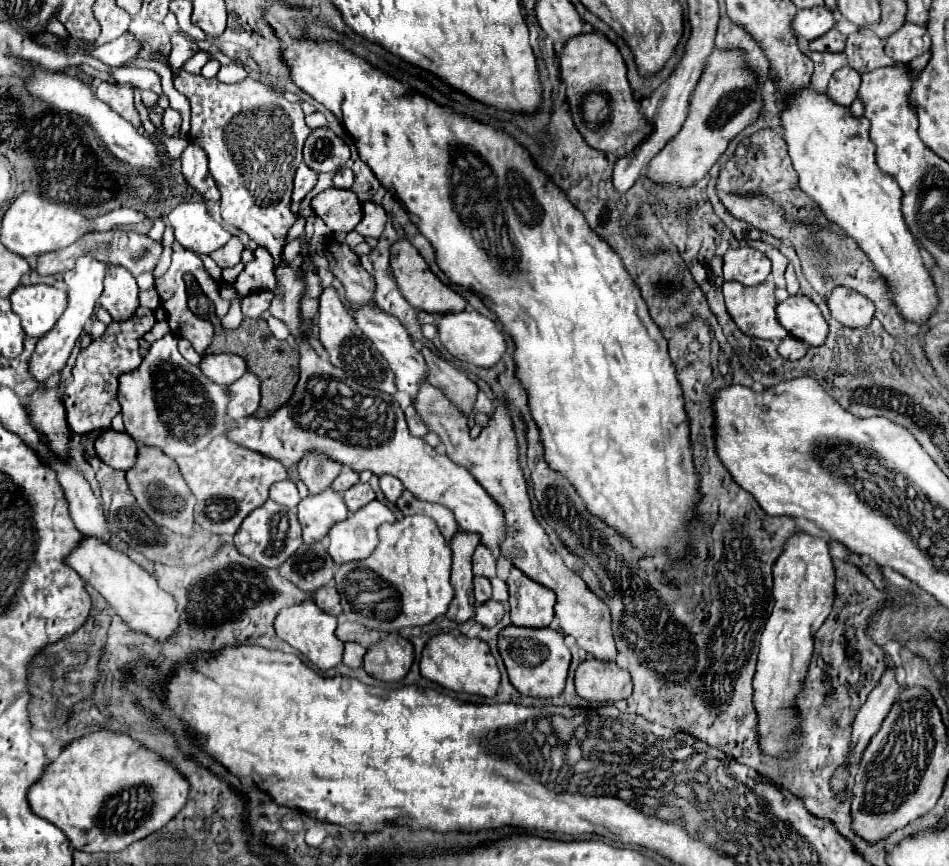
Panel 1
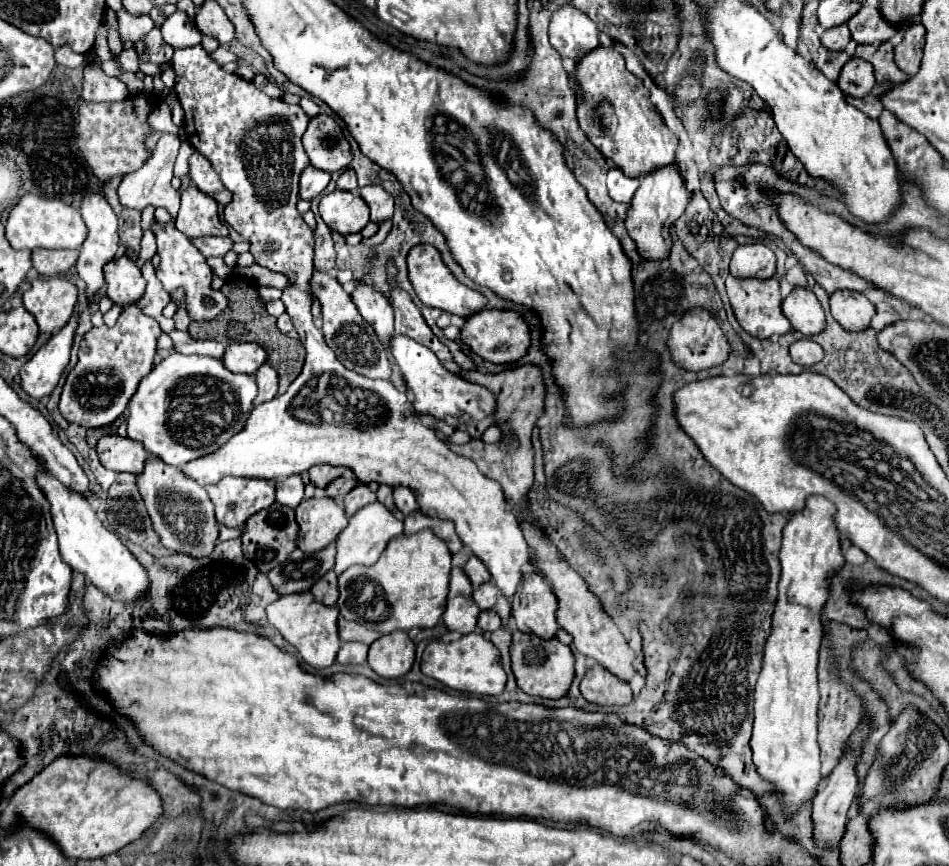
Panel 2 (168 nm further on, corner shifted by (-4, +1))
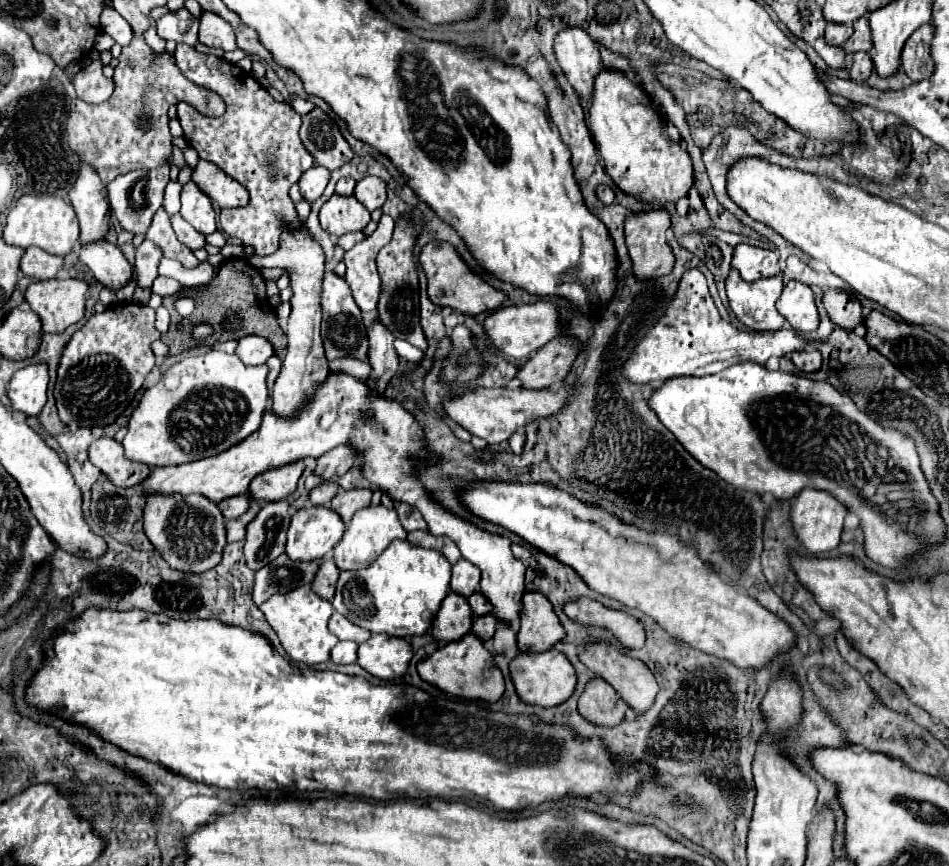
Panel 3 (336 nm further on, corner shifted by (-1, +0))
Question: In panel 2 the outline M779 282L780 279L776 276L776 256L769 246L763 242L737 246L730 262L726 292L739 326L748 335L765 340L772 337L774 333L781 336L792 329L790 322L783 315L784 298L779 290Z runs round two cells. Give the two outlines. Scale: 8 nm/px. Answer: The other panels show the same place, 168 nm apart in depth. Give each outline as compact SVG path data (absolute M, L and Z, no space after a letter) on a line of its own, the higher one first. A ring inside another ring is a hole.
M763 242L737 246L730 262L730 275L737 278L770 279L776 276L775 253Z
M733 275L727 276L726 292L731 302L730 305L735 313L735 318L739 326L745 330L748 335L758 339L768 339L777 333L783 335L792 329L792 326L785 315L783 315L782 301L783 297L779 290L780 279L777 276L770 279L737 278Z

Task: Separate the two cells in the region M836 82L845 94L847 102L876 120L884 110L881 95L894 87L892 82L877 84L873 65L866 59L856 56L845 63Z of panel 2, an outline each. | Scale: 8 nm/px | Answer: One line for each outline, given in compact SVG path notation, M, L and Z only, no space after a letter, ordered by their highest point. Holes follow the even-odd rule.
M856 56L845 63L836 82L844 94L854 98L867 96L877 84L873 65L866 59Z
M884 82L876 84L874 89L872 89L869 94L865 97L854 98L851 95L846 95L846 100L854 107L858 107L859 111L865 113L865 115L872 117L872 119L878 120L878 117L881 115L881 112L884 110L881 104L881 95L889 91L891 87L894 87L892 82Z

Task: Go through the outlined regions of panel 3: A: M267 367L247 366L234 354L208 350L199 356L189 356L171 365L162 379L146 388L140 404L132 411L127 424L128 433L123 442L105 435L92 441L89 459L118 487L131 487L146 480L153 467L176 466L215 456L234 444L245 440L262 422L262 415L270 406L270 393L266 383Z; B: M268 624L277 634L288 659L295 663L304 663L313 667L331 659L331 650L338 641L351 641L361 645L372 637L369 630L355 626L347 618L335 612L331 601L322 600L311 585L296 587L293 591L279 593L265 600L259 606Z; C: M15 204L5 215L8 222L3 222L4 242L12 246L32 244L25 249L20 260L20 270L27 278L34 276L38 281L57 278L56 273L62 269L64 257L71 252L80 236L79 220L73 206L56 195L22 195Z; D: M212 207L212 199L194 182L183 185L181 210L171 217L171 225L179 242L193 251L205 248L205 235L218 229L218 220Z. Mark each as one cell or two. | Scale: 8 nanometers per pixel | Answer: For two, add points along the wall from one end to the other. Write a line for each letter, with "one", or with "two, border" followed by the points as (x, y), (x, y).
A: two, border (121, 443), (124, 454), (129, 459), (145, 463), (151, 468)
B: two, border (334, 610), (329, 617), (328, 629), (339, 640)
C: two, border (32, 246), (41, 247), (50, 253), (63, 257)
D: two, border (180, 213), (196, 230), (205, 234)

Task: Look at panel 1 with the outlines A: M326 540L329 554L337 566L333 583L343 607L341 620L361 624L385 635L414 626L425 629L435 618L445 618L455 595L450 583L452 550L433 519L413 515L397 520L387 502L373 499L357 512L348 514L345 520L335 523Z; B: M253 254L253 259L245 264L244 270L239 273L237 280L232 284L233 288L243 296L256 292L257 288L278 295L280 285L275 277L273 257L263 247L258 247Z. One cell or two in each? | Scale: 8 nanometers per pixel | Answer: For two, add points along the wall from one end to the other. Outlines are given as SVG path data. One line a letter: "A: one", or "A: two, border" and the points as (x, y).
A: two, border (396, 521), (383, 522), (377, 528), (378, 541), (368, 555), (337, 566)
B: one

